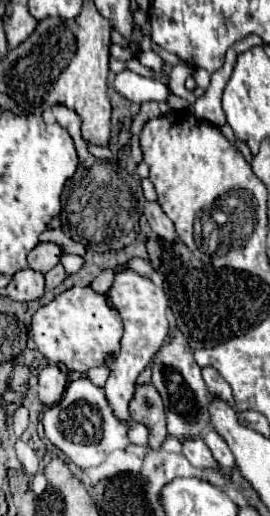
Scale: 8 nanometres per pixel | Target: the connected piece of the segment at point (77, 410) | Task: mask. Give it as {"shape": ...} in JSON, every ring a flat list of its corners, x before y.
{"shape":[[88,379,72,381,66,387,62,399,44,409,42,425,48,441,56,445,80,469,98,467,108,459,112,451,126,449,130,445,130,425,114,415,114,409,110,407,102,387]]}

